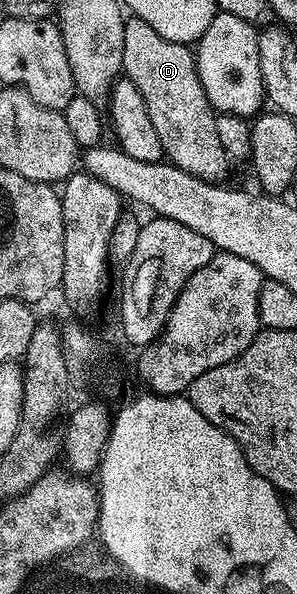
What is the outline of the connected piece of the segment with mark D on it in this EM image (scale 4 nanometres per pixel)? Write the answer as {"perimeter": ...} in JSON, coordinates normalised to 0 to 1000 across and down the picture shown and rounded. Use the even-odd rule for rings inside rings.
{"perimeter":[[[438,27],[414,45],[407,114],[428,135],[468,146],[481,173],[495,173],[495,194],[508,194],[508,209],[535,226],[542,254],[562,271],[670,301],[754,306],[778,268],[764,254],[751,254],[724,221],[734,192],[673,138],[653,84],[616,72],[549,66],[508,39],[481,39],[481,32]]]}

